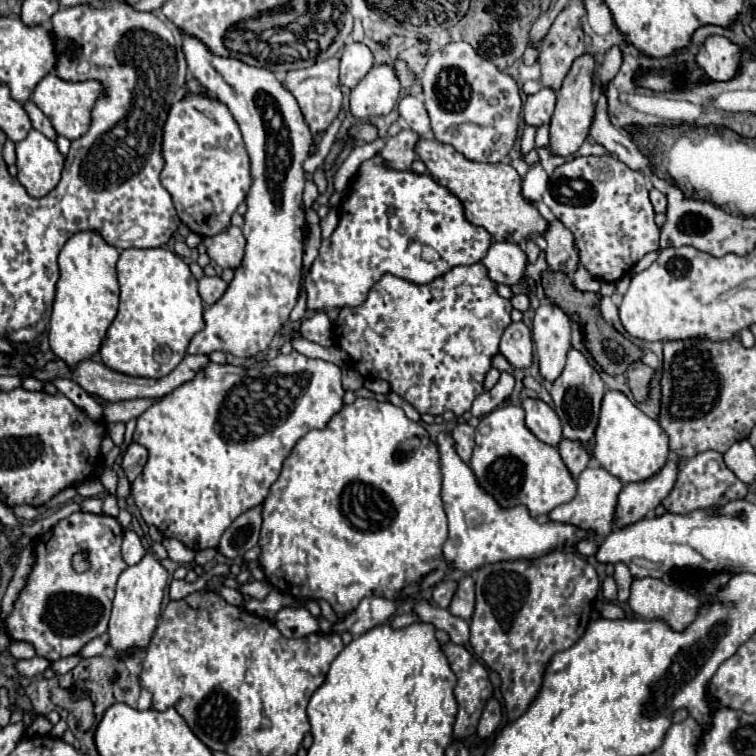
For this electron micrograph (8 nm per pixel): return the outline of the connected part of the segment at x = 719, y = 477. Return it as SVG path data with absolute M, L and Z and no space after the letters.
M704 451L688 461L680 461L680 471L672 493L662 501L670 513L690 513L696 509L706 509L710 505L724 505L730 499L744 499L746 485L724 465L724 459L716 451Z

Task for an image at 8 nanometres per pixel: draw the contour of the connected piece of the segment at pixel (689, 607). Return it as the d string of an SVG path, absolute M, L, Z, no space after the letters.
M642 577L642 579L634 579L632 587L630 587L630 599L628 599L630 609L644 617L644 619L664 619L672 629L682 631L698 613L700 607L700 599L684 589L666 585L662 579L654 579L654 577Z

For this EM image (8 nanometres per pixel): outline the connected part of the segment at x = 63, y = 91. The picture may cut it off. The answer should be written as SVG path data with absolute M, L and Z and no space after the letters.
M48 73L34 89L32 93L32 101L40 107L40 111L50 119L52 127L56 129L58 135L64 135L66 139L74 141L78 137L82 137L88 129L90 129L90 115L94 109L94 103L98 97L104 95L104 85L100 81L78 81L78 83L70 83L64 81L60 77L56 77L54 73Z

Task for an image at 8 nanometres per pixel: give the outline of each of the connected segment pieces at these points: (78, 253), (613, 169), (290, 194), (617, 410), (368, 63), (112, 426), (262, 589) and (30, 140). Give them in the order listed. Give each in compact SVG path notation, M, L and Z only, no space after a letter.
M96 229L74 233L58 255L60 279L50 317L48 341L58 359L76 367L82 359L98 353L106 329L118 311L118 279L116 279L118 249L108 245Z
M612 155L604 157L574 157L572 161L556 167L550 177L548 189L544 193L544 203L550 211L568 227L576 237L576 247L580 249L580 263L602 281L618 281L628 269L632 269L646 253L658 249L660 231L654 223L654 209L648 199L646 177L632 171L628 165L620 163Z
M182 33L182 51L186 55L186 61L188 61L188 69L190 73L212 93L218 97L218 101L222 101L230 113L234 115L236 123L240 125L240 131L242 131L242 137L244 137L244 143L246 143L246 151L250 155L250 173L252 173L252 187L246 195L246 205L248 205L248 211L244 215L244 227L242 227L242 233L246 237L246 249L244 249L244 261L240 263L240 267L234 269L234 277L232 281L228 283L228 289L224 291L224 295L204 311L204 321L206 321L206 327L196 333L188 345L188 353L202 353L202 355L208 355L212 351L224 351L224 353L232 353L234 357L254 357L262 351L268 349L270 341L274 339L274 335L282 329L282 325L288 321L288 315L292 311L292 307L296 305L296 299L298 299L298 287L300 287L300 269L302 269L302 249L304 249L304 227L306 227L306 219L304 219L304 207L302 207L302 189L304 189L304 169L302 169L302 163L306 161L308 153L310 153L310 145L312 145L312 131L308 129L308 125L304 125L304 115L300 113L300 107L296 105L296 99L292 97L292 93L288 93L288 89L284 89L284 83L268 69L260 69L260 67L252 67L252 65L244 65L244 61L240 59L232 59L232 57L216 57L198 37L188 37L188 33Z
M606 389L594 433L594 459L614 477L622 479L624 483L634 483L658 473L664 467L668 453L668 435L664 429L660 429L658 421L644 415L622 391Z
M348 43L340 51L340 83L356 87L358 81L374 67L374 55L364 43Z
M108 423L108 435L114 445L122 445L124 441L124 423Z
M248 581L248 583L244 583L244 585L238 587L238 591L240 591L242 595L250 595L250 597L254 597L254 599L264 599L270 589L272 589L272 587L270 587L270 583L266 583L266 581L264 581L264 583L262 583L262 581Z
M32 129L24 141L16 143L16 167L18 181L24 185L28 195L44 197L60 181L64 155L52 139Z

